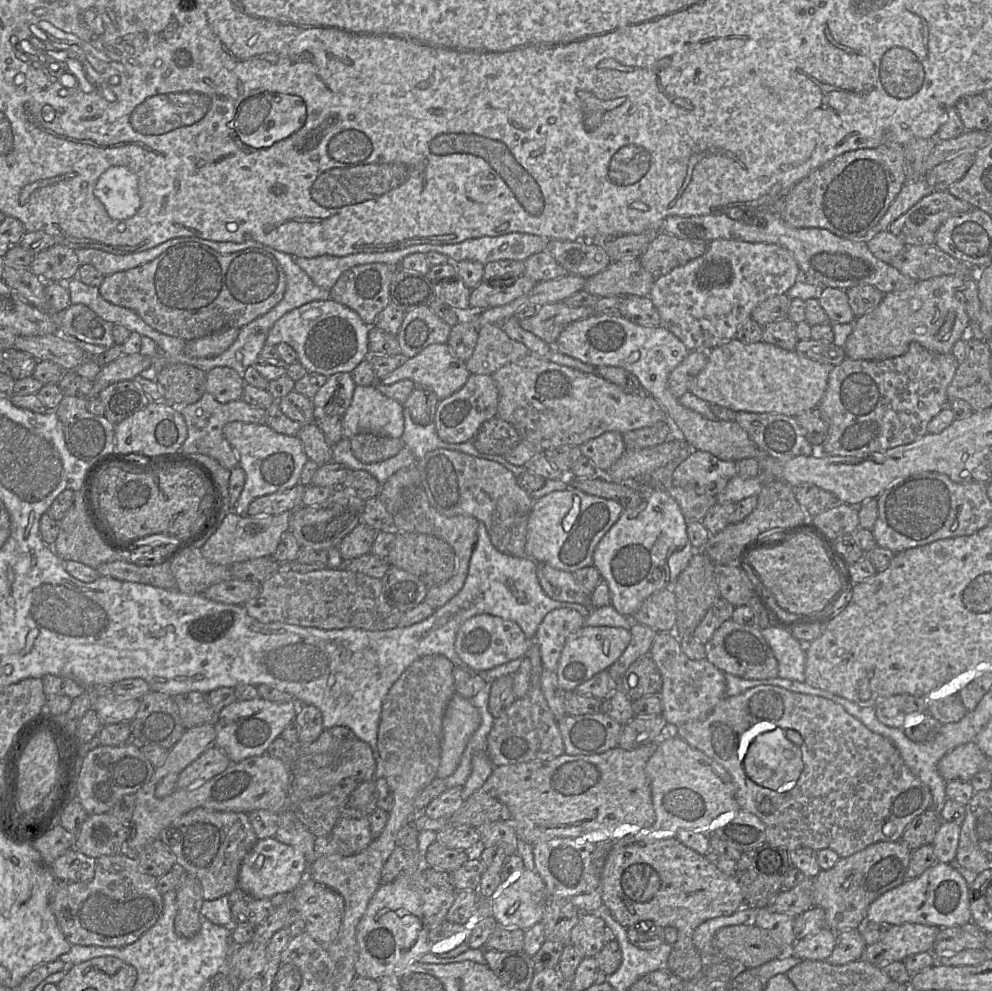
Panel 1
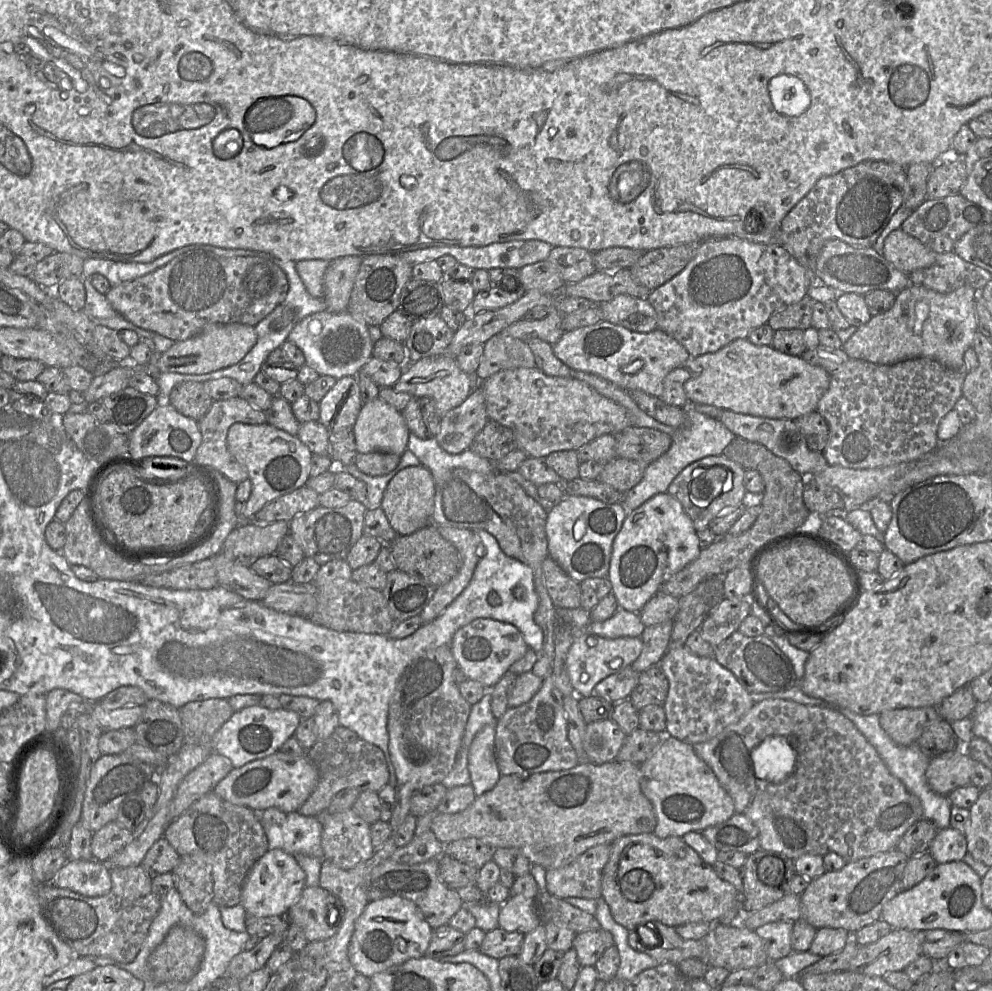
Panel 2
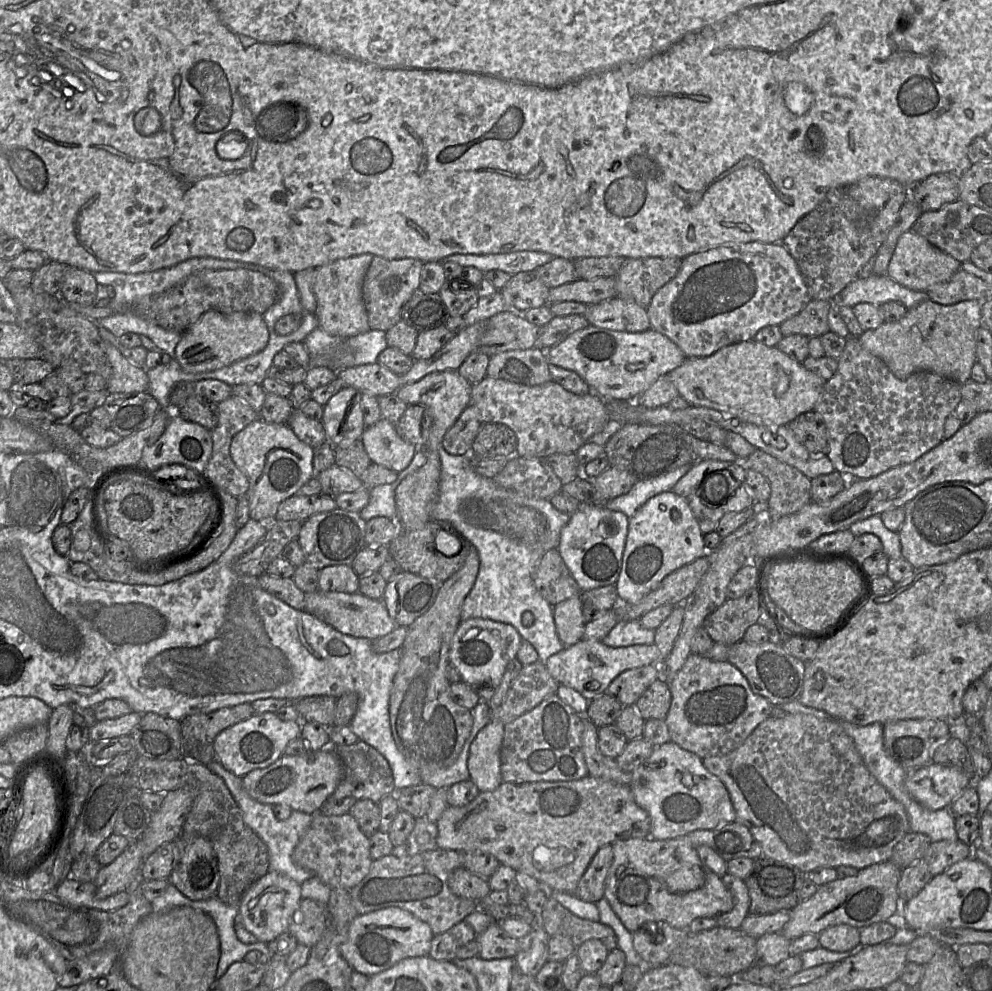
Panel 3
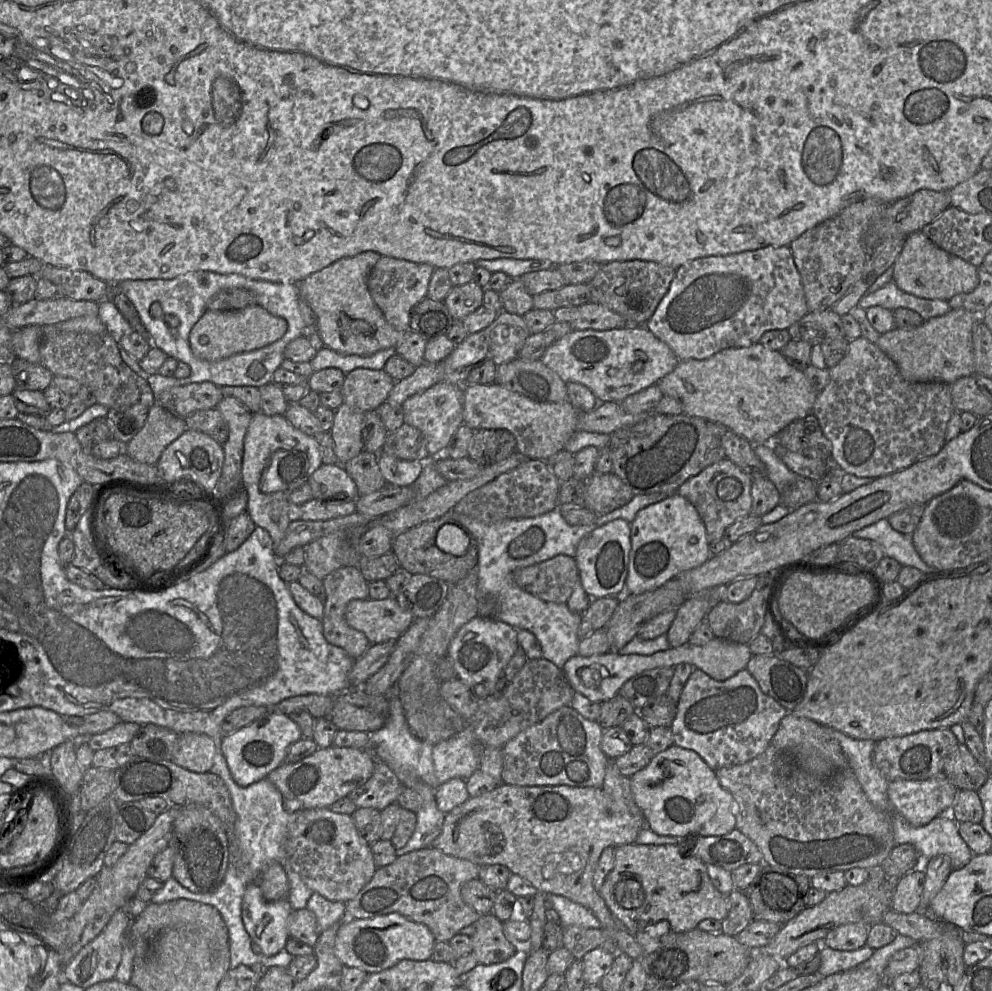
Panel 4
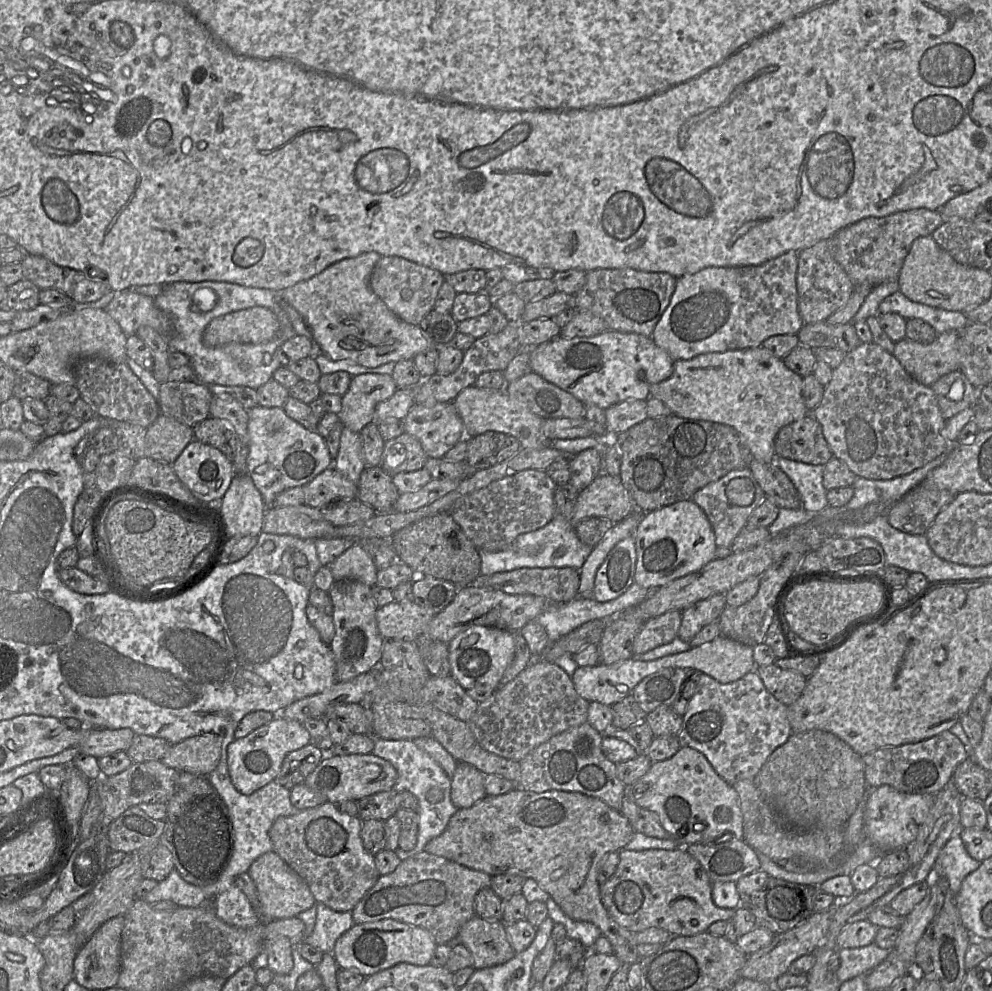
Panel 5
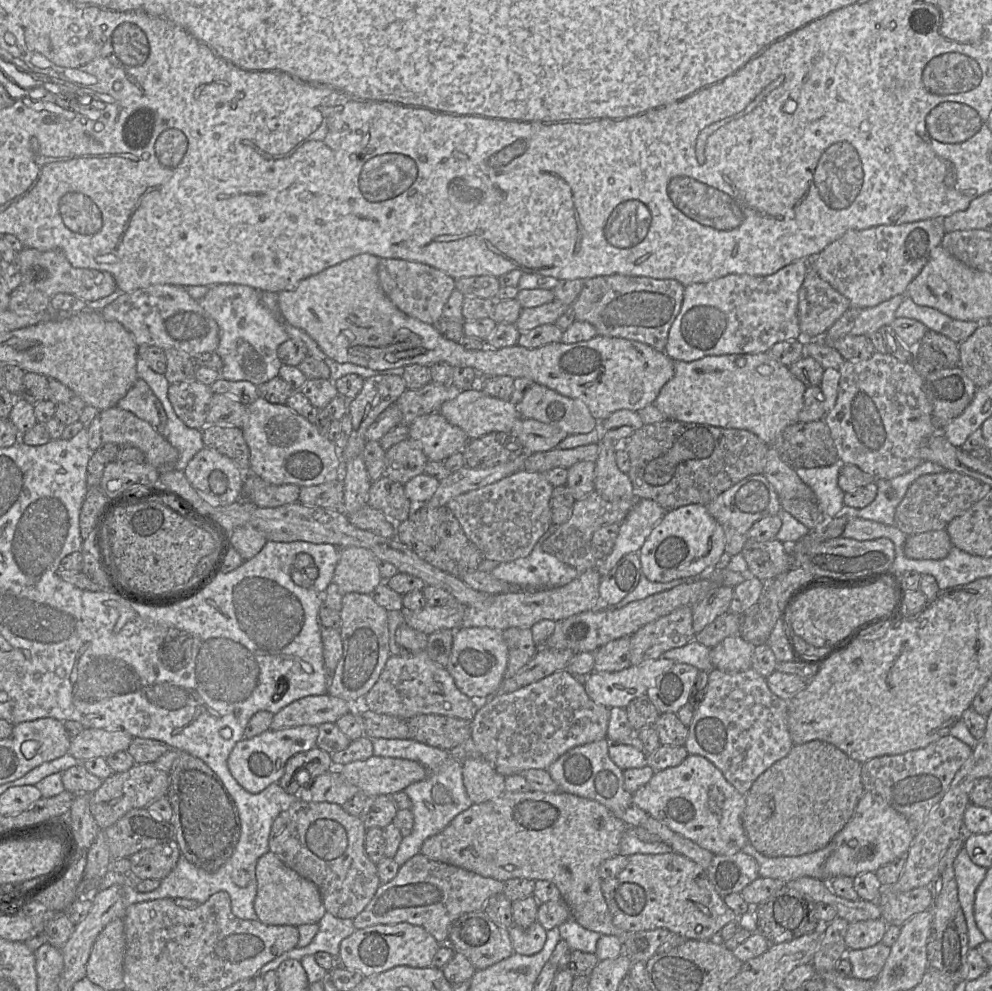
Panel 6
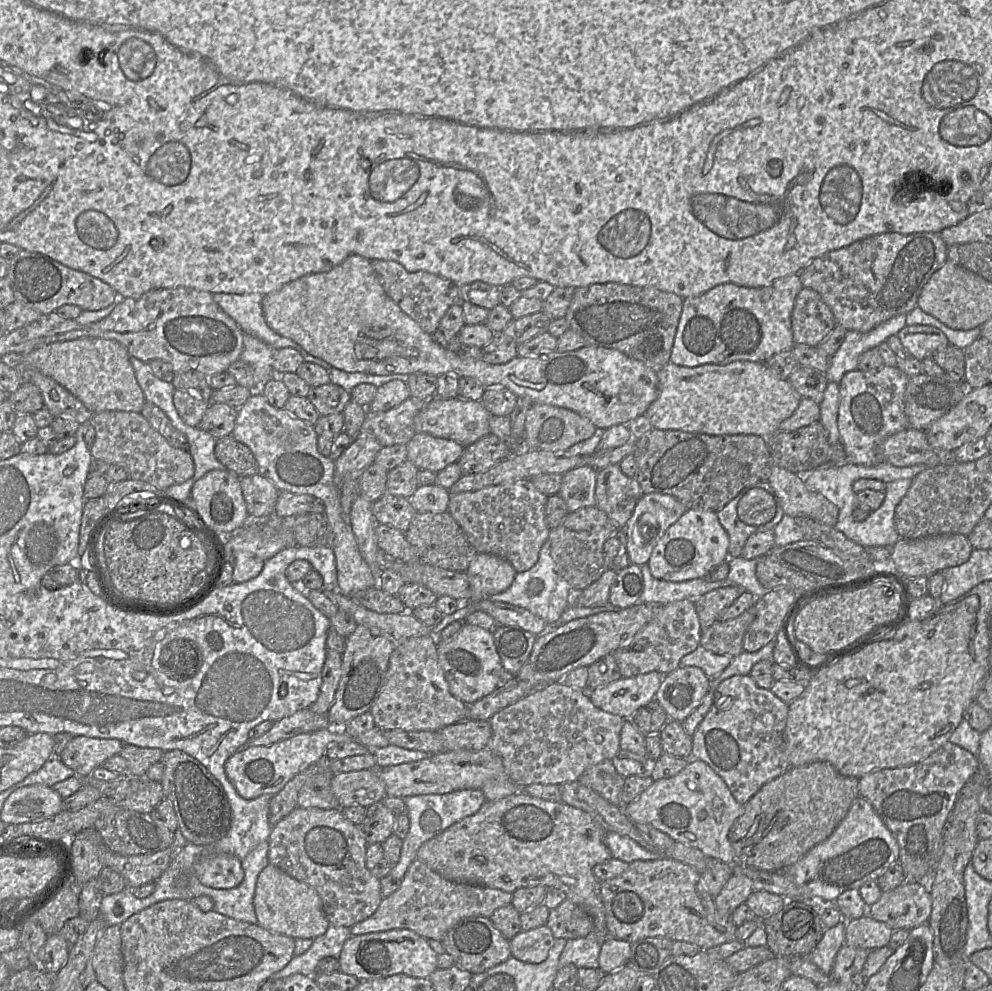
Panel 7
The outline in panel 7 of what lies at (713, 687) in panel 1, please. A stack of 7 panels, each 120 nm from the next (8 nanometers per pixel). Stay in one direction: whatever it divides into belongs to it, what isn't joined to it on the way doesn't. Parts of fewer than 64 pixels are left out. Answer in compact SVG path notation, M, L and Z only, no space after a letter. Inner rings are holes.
M750 674L729 677L715 690L711 709L692 735L690 758L706 762L745 805L764 784L791 768L785 739L788 712L789 705L771 689L759 687Z

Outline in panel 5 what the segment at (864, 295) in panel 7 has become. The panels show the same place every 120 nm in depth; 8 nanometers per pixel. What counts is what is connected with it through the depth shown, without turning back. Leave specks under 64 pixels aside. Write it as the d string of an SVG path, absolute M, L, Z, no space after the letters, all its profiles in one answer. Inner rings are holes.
M926 208L899 211L884 217L864 218L831 237L833 256L848 274L854 287L878 286L890 280L898 280L912 243L919 237L932 235L942 223L940 211Z

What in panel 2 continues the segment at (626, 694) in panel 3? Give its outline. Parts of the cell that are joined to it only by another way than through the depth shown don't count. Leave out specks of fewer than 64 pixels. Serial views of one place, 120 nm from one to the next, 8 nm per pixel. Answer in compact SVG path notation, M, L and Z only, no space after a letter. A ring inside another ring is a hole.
M631 666L626 667L598 682L594 687L592 696L605 698L612 703L629 699L638 678L639 672L633 670Z

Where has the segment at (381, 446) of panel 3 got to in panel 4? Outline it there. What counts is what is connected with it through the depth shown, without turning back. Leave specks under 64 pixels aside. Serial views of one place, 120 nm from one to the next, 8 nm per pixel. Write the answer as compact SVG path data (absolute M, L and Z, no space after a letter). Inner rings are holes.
M382 451L378 453L378 464L387 484L400 487L411 486L423 469L423 461L401 460Z

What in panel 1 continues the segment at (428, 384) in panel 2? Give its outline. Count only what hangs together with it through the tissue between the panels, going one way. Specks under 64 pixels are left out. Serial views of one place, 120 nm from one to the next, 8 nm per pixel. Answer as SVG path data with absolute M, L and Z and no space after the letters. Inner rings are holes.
M447 343L432 344L416 356L407 359L401 366L378 382L383 385L392 385L401 380L412 380L416 386L433 391L439 400L443 400L460 390L466 384L469 375L466 363L452 353Z

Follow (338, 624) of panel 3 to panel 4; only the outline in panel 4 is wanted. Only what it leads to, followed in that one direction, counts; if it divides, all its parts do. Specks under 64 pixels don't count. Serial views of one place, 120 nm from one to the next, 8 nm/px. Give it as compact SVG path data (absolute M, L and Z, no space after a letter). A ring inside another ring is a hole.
M394 596L382 600L357 599L348 603L345 619L349 626L363 632L371 644L396 641L415 620L414 615L403 609Z

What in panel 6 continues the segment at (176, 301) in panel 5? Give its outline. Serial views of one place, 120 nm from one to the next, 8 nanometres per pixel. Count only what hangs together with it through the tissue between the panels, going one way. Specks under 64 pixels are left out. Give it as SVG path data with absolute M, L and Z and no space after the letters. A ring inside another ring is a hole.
M220 284L209 287L199 304L210 315L219 327L219 343L215 351L222 360L223 366L219 372L220 378L228 381L246 381L259 386L275 377L282 366L278 356L278 347L290 337L274 316L262 305L258 291L247 285Z

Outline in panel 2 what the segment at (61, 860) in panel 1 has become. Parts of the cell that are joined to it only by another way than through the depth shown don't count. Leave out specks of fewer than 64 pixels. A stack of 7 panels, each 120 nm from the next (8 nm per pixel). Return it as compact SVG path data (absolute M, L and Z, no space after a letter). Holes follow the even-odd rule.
M95 859L68 860L54 876L52 885L87 897L103 896L112 887L110 869Z

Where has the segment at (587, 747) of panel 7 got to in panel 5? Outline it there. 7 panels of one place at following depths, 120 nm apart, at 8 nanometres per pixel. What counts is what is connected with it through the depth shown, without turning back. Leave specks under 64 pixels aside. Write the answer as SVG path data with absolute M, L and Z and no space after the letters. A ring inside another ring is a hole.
M533 660L514 679L480 702L468 724L485 750L520 761L552 736L586 723L589 704L577 693L572 678L561 667L554 662Z

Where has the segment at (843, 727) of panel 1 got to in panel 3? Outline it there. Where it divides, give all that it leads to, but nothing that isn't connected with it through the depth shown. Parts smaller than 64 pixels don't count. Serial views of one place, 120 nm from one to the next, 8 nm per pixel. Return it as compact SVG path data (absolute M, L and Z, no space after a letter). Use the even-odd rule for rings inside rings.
M787 713L781 718L770 716L760 723L738 748L725 755L705 757L702 762L705 768L725 785L735 810L735 821L749 829L761 845L762 855L792 865L801 872L817 868L836 869L839 866L851 866L861 870L873 864L889 861L896 844L910 832L909 819L904 806L893 798L869 772L851 737L833 719L820 719L804 713Z

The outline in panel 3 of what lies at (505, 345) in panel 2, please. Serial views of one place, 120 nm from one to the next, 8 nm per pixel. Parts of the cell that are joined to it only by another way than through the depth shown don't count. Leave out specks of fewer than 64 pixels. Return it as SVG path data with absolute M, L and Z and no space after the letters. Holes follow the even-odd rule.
M536 347L492 355L487 376L524 386L537 386L551 381L546 351Z

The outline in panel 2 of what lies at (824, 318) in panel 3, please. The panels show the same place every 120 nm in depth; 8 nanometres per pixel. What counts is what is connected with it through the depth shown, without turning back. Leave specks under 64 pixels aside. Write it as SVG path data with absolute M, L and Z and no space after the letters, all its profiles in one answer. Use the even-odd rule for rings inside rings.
M806 295L799 302L775 312L767 323L774 331L791 328L804 331L811 327L814 303L815 301Z

